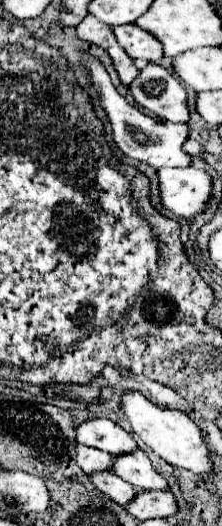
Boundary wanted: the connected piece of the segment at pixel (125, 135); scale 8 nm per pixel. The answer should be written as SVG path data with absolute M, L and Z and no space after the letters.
M82 53L82 69L88 73L92 85L98 91L100 105L106 111L106 117L112 127L114 143L116 147L130 159L148 163L150 167L186 167L190 165L190 155L182 151L182 143L188 137L188 125L186 123L160 123L152 117L144 115L140 109L132 107L112 85L110 75L106 73L102 61L90 53Z

